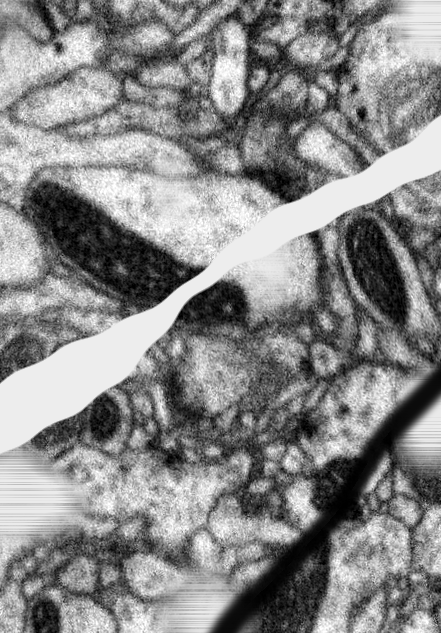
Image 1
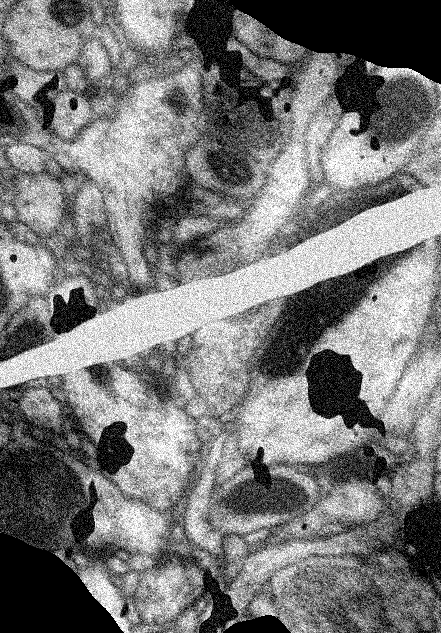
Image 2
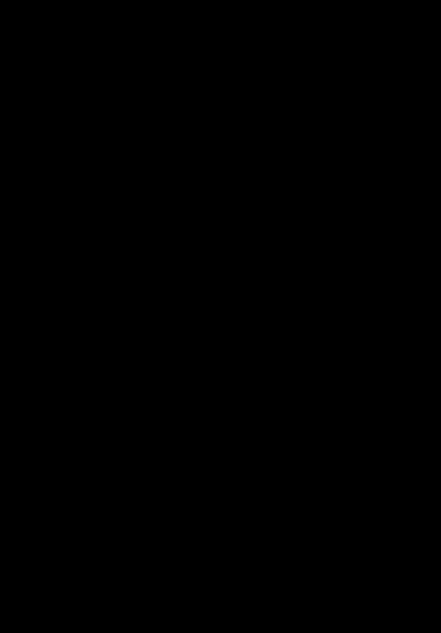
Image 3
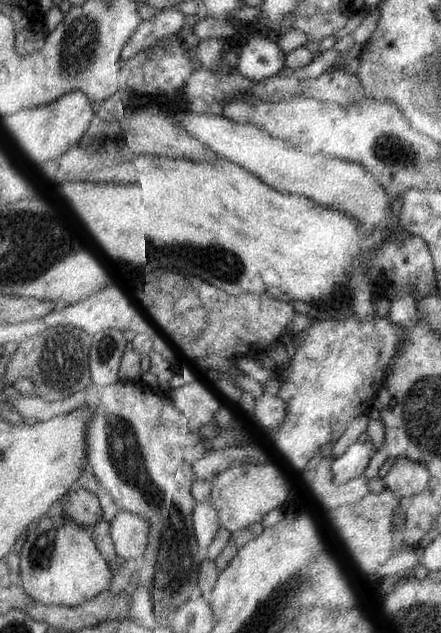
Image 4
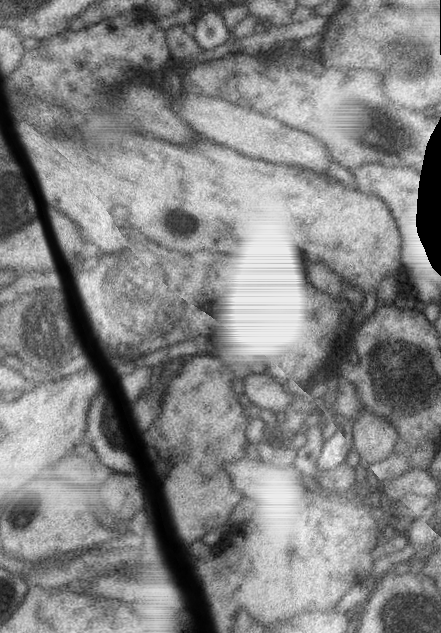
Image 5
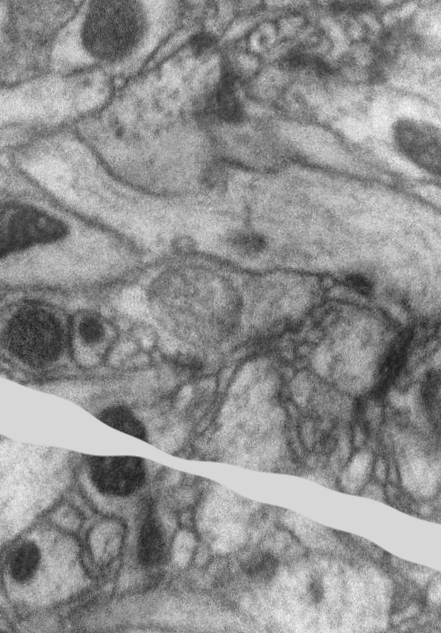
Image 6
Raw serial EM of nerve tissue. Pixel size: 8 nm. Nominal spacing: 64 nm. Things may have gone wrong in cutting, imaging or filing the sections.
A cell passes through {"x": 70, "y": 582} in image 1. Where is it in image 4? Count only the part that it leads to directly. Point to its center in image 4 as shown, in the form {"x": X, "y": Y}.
{"x": 81, "y": 506}

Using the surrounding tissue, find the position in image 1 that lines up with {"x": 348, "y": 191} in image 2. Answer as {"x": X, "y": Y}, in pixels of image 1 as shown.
{"x": 62, "y": 253}

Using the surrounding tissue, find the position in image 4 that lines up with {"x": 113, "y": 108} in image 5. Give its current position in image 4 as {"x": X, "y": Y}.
{"x": 159, "y": 139}

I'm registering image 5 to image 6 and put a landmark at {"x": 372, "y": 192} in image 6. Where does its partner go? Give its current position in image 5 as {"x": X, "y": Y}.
{"x": 305, "y": 175}

